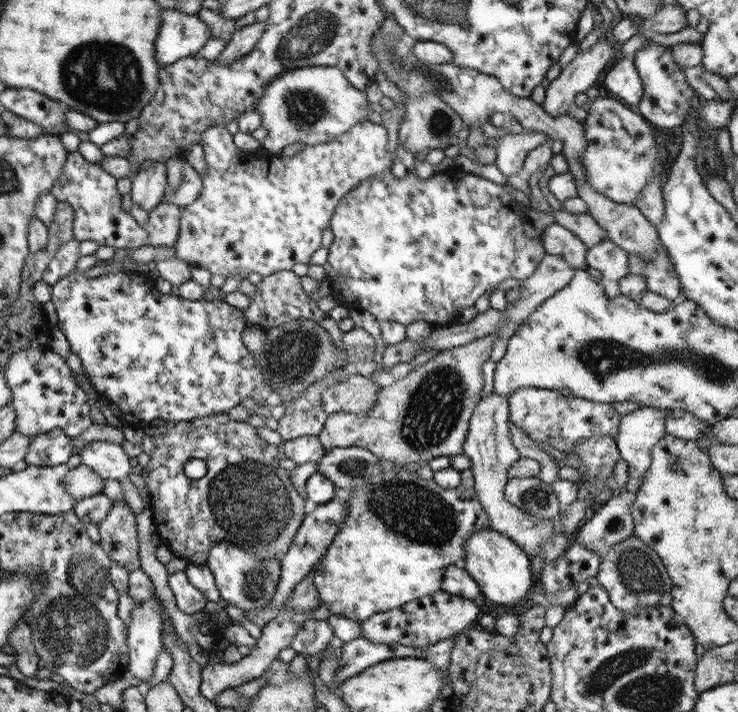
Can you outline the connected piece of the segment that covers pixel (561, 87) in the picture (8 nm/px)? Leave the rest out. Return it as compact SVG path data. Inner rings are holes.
M604 38L585 51L577 51L571 62L560 68L560 73L555 80L547 83L545 97L540 104L543 112L553 118L566 114L576 98L581 99L588 87L596 86L597 75L611 62L611 58L613 58L613 45L609 45Z

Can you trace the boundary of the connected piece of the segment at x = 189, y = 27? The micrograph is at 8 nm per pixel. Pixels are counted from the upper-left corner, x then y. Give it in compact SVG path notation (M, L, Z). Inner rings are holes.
M162 8L160 17L161 22L154 42L155 60L159 68L175 62L178 58L195 54L212 37L207 23L201 21L197 14L183 14L173 9Z

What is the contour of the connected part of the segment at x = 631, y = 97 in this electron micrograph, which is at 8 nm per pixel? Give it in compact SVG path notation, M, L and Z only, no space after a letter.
M625 58L619 59L604 71L605 74L600 86L602 92L609 92L619 100L636 106L644 94L643 84L641 84L633 61Z

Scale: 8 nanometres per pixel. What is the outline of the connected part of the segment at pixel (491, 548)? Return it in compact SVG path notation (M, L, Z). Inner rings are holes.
M484 528L474 532L464 542L464 553L461 568L477 583L483 598L488 598L495 604L511 606L523 597L528 597L531 585L531 557L525 554L517 544L506 536Z

